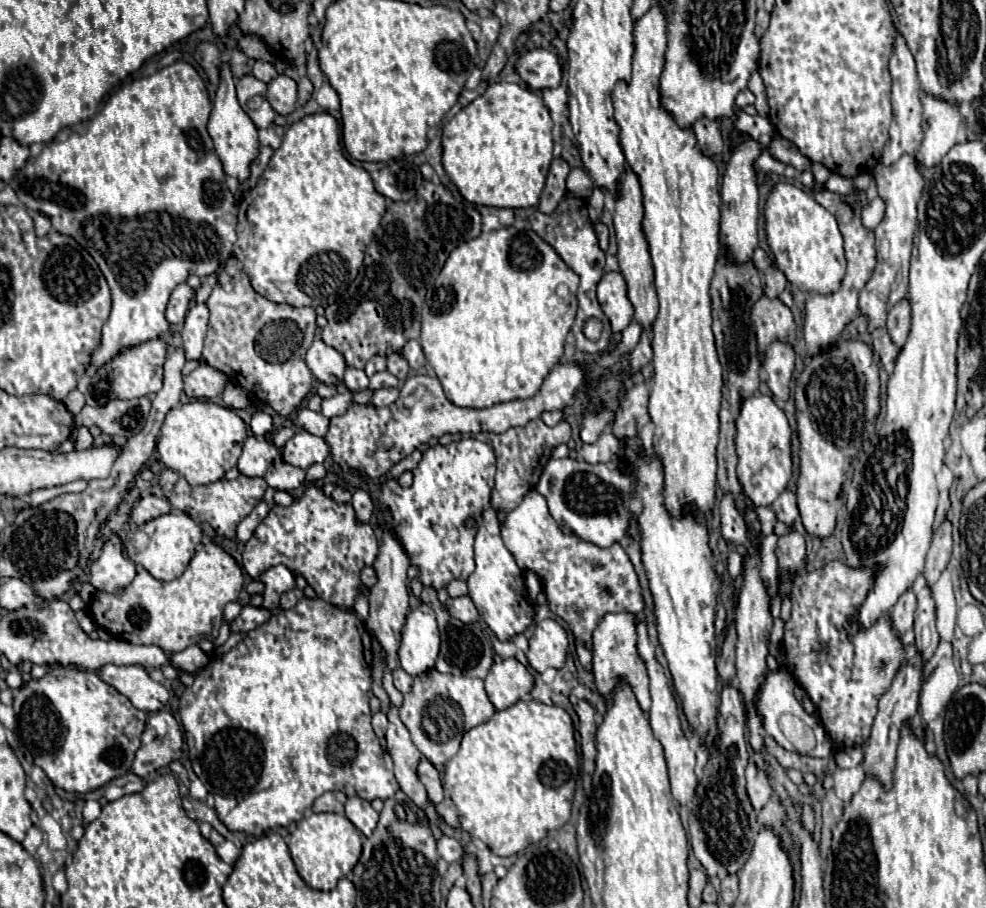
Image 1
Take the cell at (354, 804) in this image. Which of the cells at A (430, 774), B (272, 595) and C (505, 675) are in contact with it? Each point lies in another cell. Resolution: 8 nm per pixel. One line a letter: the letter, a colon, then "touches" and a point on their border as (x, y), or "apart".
A: apart
B: apart
C: apart

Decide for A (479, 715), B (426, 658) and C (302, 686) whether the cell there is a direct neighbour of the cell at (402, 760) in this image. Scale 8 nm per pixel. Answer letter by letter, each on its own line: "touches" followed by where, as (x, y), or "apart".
A: touches (408, 733)
B: apart
C: touches (393, 768)

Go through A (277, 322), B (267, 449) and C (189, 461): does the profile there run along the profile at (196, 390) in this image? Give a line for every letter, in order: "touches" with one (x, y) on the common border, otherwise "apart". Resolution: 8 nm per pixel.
A: touches (216, 369)
B: apart
C: touches (198, 398)

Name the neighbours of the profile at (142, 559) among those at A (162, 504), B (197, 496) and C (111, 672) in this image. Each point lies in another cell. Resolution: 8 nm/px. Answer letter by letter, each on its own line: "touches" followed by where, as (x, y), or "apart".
A: touches (156, 517)
B: touches (188, 515)
C: apart

